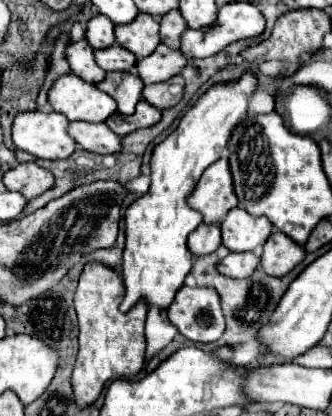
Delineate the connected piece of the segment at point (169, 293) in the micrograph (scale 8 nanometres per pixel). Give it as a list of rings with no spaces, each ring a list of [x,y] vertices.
[[[244,72],[238,80],[210,86],[180,118],[178,128],[154,146],[150,158],[150,190],[134,200],[124,216],[126,248],[122,276],[126,296],[120,304],[122,312],[128,312],[140,298],[148,304],[168,308],[176,290],[184,284],[184,278],[192,268],[186,238],[202,222],[200,212],[188,208],[186,194],[196,186],[202,172],[220,158],[220,150],[226,148],[232,128],[246,116],[246,98],[256,86],[258,76],[254,72]]]

